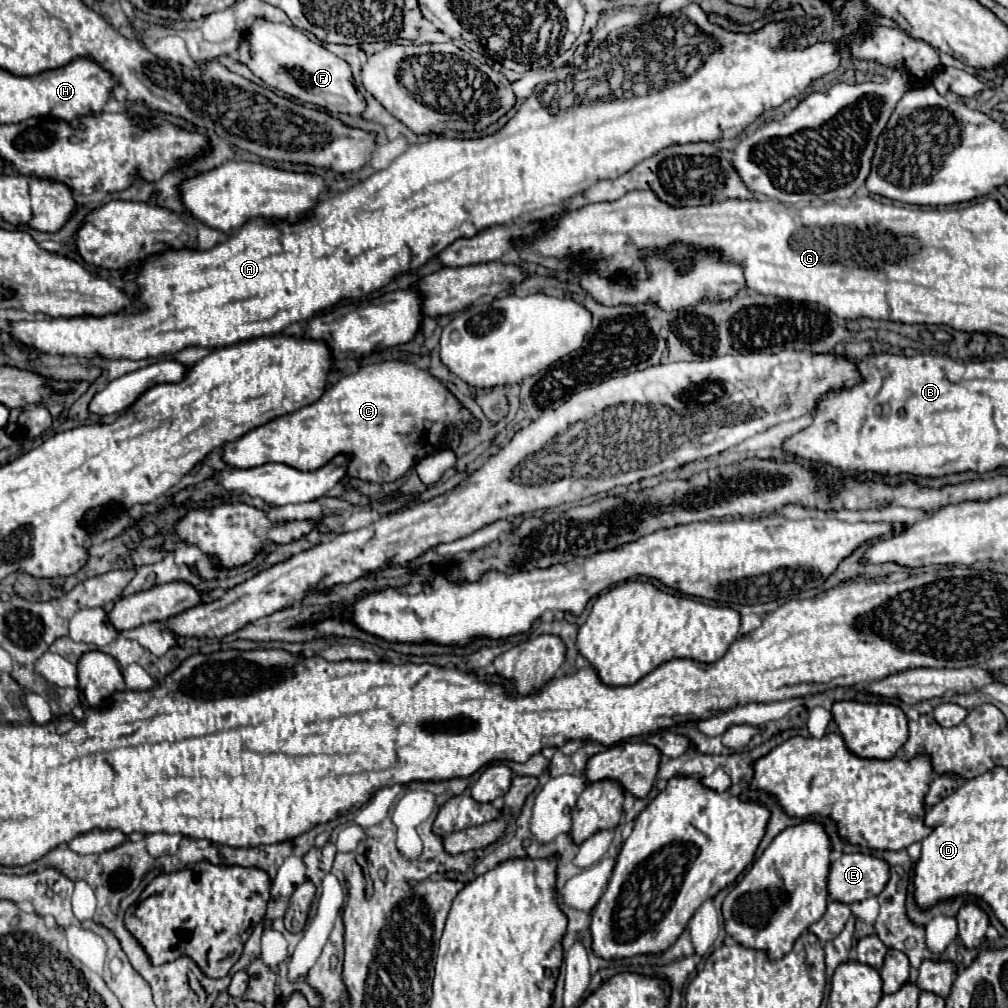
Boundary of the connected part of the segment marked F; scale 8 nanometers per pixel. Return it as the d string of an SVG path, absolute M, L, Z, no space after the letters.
M256 18L254 26L244 34L248 44L248 54L240 52L238 62L252 68L254 76L266 82L270 88L284 92L286 96L300 100L304 104L314 104L330 114L354 114L360 116L366 108L364 96L354 86L350 66L332 54L320 42L312 42L306 34L286 24L266 22Z

